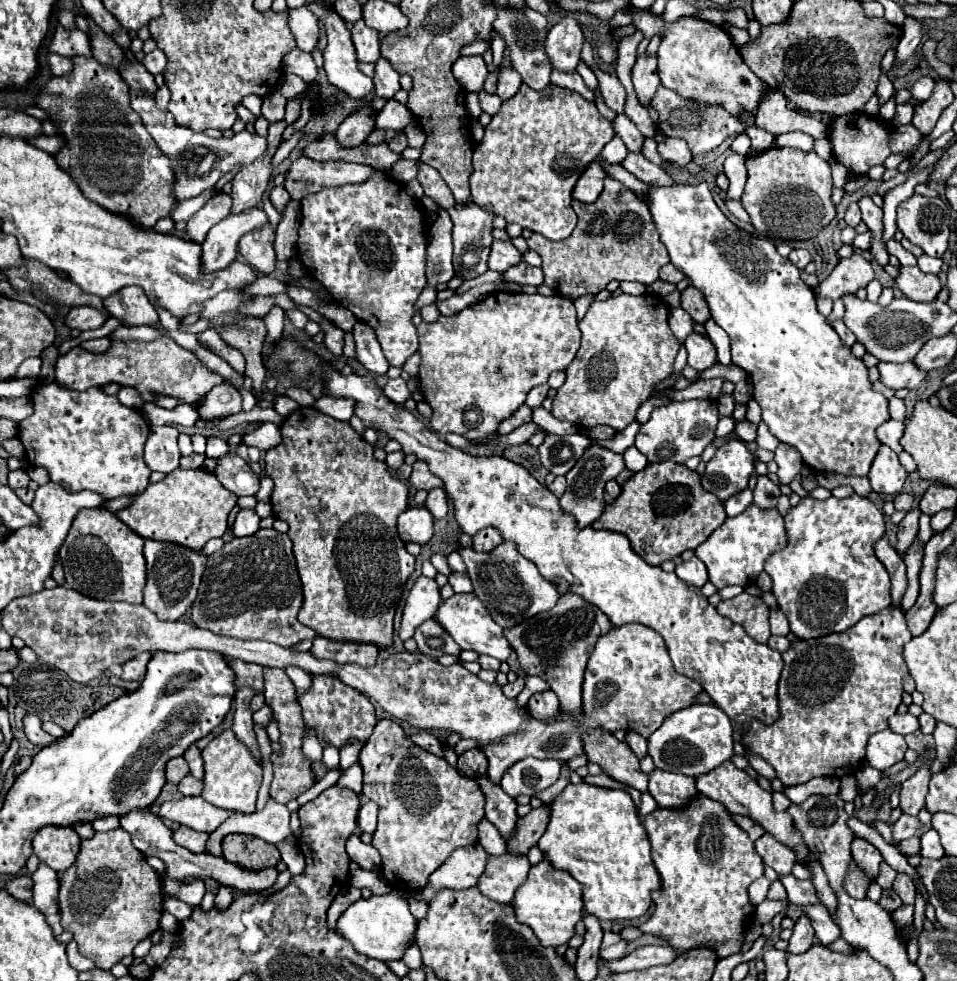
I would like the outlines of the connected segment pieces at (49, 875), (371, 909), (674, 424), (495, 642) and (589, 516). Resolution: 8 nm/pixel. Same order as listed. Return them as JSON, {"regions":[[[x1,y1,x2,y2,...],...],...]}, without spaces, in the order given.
{"regions":[[[40,864,31,878,33,880,32,904,46,916,46,922,50,924,54,936,62,934,64,930,62,930,60,923,61,917,58,906,58,872,48,868,46,864]],[[390,890,382,896,374,894,370,898,360,898,352,902,338,918,338,934,352,942,360,954,378,960,400,960,402,948,414,940,414,932,416,918,410,914,408,902,398,890]],[[714,400,672,402,652,412,650,420,642,424,634,446,648,458,648,462,672,460,676,464,684,464,688,458,700,456,708,446,708,442,714,440,716,422,718,422,718,408]],[[470,592,470,594,454,594,452,598,444,600,434,614,434,620,454,638,454,642,462,650,474,650,478,654,488,654,504,662,510,656,510,644,504,638,504,630,492,620,484,604]],[[590,444,590,448,584,452,584,456,566,474,568,488,566,488,564,496,560,498,560,506,576,518,578,526,592,524,604,512,604,484,608,480,614,480,624,468,626,466,624,466,624,456,622,454,612,452,612,450,608,450,604,446,598,446,598,444]]]}

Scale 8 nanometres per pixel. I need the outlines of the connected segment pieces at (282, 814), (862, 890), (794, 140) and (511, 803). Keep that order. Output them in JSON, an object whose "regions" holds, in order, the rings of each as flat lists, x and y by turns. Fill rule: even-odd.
{"regions":[[[270,800,262,812,254,812,248,816,242,816,242,814,230,816,224,824,220,824,220,828,216,832,210,834,208,850,214,856,220,856,222,854,222,848,220,848,222,838,226,834,234,834,234,832,252,834,270,844,278,844,292,832,290,830,290,810,284,804]],[[852,862,850,864,850,874,848,874,848,880,844,880,844,888,850,896,856,896,856,898,864,898,866,896,866,888,870,884,870,878,866,878,864,874,858,872,856,864]],[[802,132,778,136,776,146,794,146,794,148,800,148,804,152,814,152,814,140,808,134,802,134]],[[488,778,478,780,484,796,486,796,486,818,498,828,500,836,508,842,516,832,516,800,512,800,500,786,488,784]]]}

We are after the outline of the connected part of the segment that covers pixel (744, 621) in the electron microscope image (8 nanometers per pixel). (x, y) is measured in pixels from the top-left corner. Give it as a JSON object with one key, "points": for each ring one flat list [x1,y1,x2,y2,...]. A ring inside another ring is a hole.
{"points":[[742,592,736,598,722,600,716,610,730,618,732,622,744,626,746,634,756,642,766,642,770,638,770,626,768,626,768,606,762,602,762,598,752,596,748,592]]}

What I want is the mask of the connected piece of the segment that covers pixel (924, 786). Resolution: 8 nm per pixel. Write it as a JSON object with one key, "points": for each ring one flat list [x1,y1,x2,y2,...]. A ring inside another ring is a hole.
{"points":[[926,748,926,752,920,754,920,758,922,758,922,766,916,770,914,776,910,776,902,784,902,792,900,792,900,806,908,814,918,814,920,808,924,806,924,798,928,794,928,784,932,778,930,768,936,760,936,748]]}

